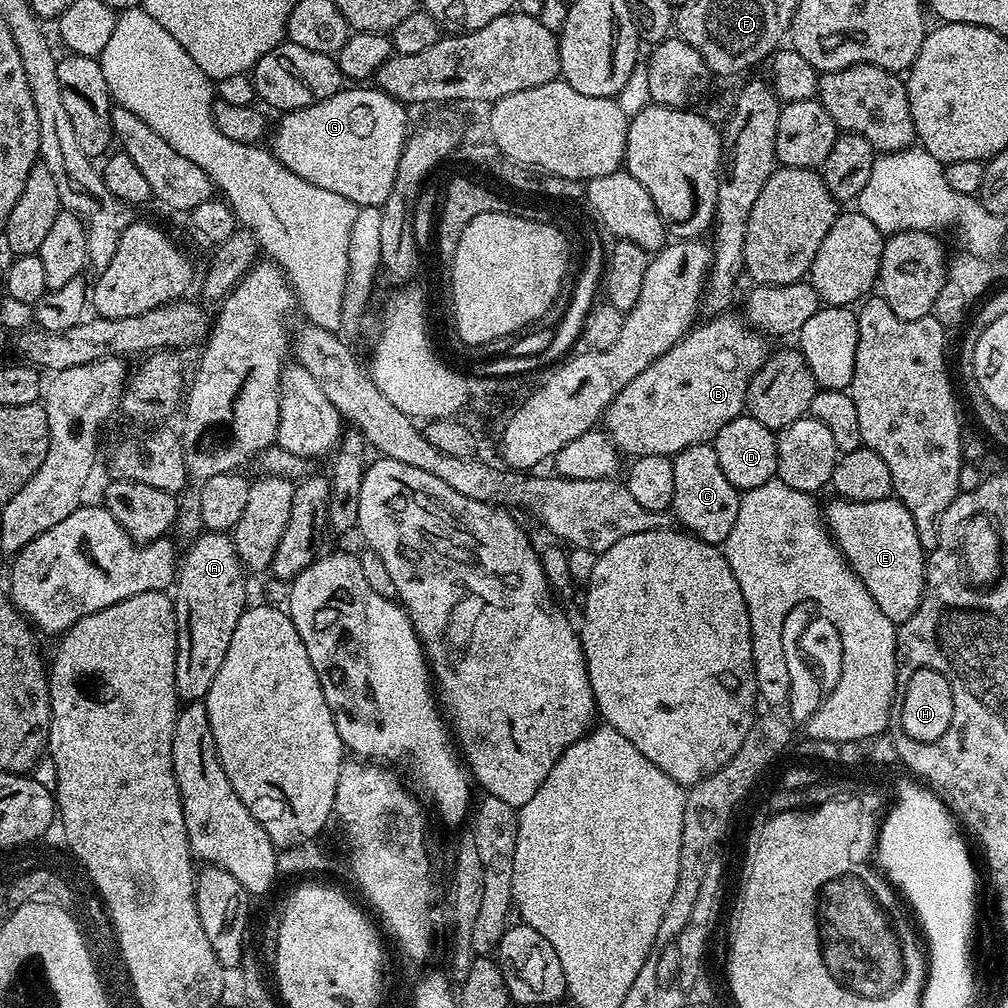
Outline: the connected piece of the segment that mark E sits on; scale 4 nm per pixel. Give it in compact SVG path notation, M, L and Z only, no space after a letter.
M895 498L875 500L874 502L854 502L853 500L833 499L833 504L826 508L826 527L836 541L840 552L848 560L848 565L856 571L856 577L870 590L870 598L878 602L882 614L890 618L893 624L905 624L914 610L918 610L922 590L924 589L924 562L926 553L922 542L918 542L918 530L910 510Z

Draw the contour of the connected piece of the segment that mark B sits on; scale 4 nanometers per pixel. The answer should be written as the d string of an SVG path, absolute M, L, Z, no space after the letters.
M721 314L697 323L666 354L662 354L634 382L630 382L617 394L614 402L604 411L603 431L614 441L625 457L666 456L686 450L695 444L706 444L735 416L745 411L744 403L752 376L768 361L769 341L757 332L743 315Z

